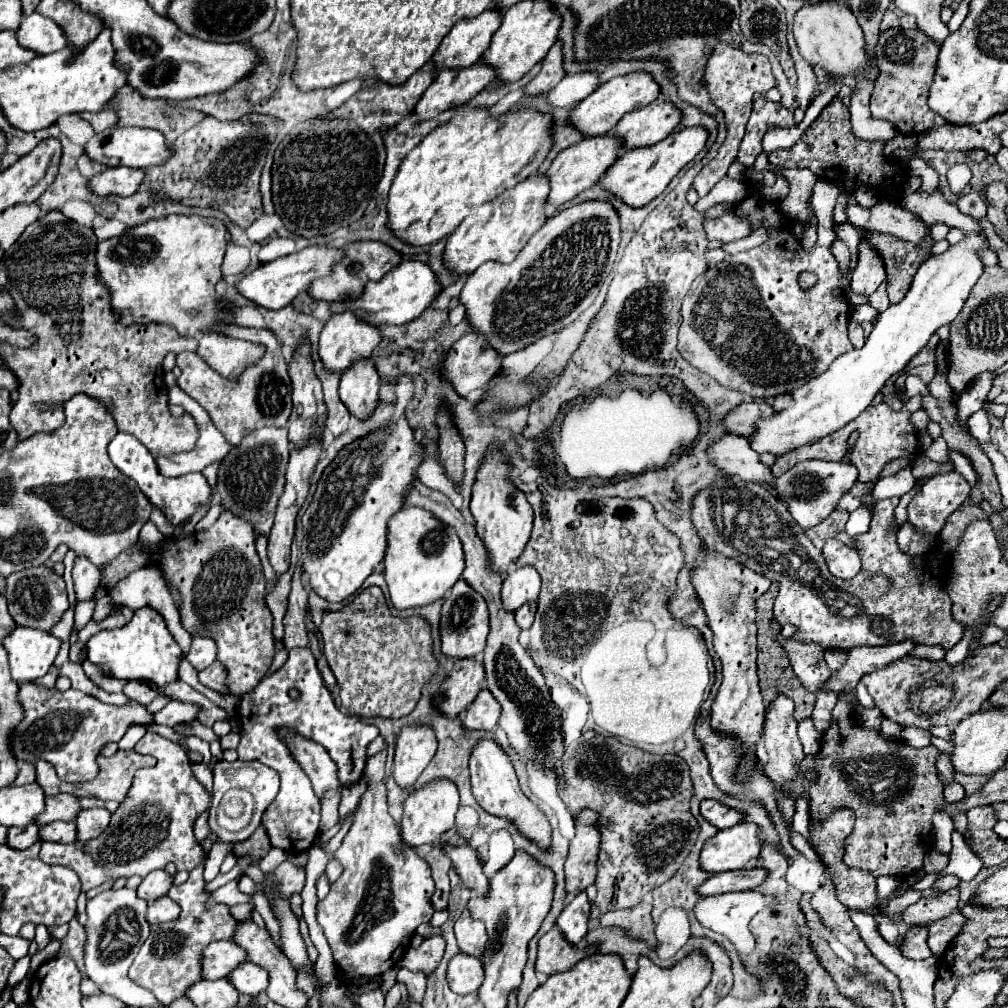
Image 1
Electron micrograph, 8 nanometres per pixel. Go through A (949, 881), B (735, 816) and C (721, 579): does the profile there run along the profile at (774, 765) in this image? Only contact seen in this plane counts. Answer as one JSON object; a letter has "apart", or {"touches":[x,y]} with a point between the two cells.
{"A":"apart","B":"apart","C":{"touches":[763,717]}}

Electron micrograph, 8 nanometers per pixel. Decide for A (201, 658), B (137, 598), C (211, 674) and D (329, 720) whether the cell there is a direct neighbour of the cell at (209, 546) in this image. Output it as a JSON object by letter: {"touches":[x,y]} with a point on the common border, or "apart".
{"A":{"touches":[212,638]},"B":{"touches":[182,623]},"C":{"touches":[225,676]},"D":{"touches":[256,685]}}

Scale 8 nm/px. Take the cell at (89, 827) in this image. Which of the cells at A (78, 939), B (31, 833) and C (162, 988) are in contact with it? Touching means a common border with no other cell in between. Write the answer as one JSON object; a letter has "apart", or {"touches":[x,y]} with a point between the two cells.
{"A":"apart","B":"apart","C":"apart"}

